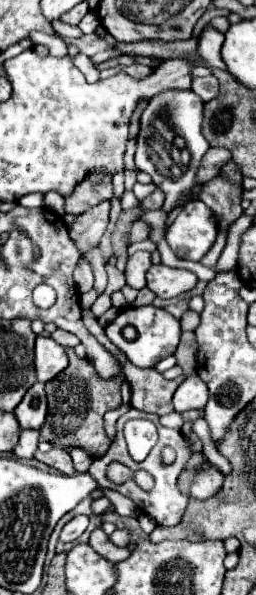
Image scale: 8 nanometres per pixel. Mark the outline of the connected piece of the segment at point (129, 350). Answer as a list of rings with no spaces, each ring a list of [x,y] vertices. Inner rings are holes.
[[[154,305],[128,307],[128,309],[122,309],[120,315],[106,327],[106,335],[118,349],[122,349],[126,353],[126,357],[136,367],[154,367],[160,359],[164,359],[168,355],[174,355],[174,351],[178,347],[178,341],[180,341],[180,321],[174,315],[170,315],[166,309],[158,309]],[[126,325],[136,327],[136,331],[138,331],[136,341],[126,341],[122,337],[122,329]]]

